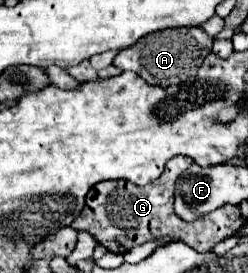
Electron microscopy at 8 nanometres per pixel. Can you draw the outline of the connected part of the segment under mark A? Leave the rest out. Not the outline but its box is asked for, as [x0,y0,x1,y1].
[113,28,213,86]

